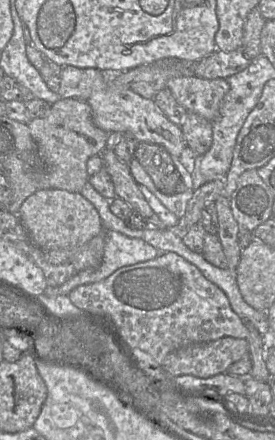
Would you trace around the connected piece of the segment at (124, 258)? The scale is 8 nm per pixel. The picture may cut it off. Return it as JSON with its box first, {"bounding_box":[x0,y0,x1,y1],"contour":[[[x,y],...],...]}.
{"bounding_box":[44,230,160,295],"contour":[[[106,230],[103,261],[96,269],[86,269],[58,287],[47,286],[44,295],[69,295],[78,286],[100,282],[116,270],[152,260],[160,253],[158,249],[139,238],[131,238],[117,231]]]}

